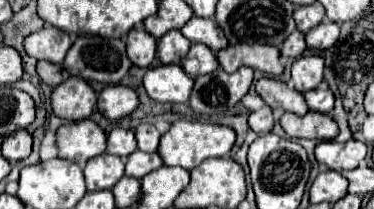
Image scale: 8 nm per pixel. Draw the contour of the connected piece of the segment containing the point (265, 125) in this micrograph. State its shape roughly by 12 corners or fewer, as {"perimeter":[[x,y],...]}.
{"perimeter":[[264,106],[250,114],[248,124],[256,134],[274,126],[272,108]]}

